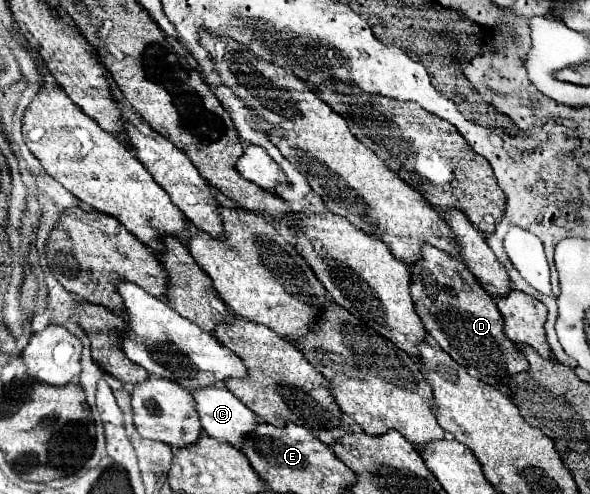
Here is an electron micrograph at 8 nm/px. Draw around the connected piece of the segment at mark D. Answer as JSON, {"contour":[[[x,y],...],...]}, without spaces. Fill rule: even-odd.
{"contour":[[[423,245],[423,259],[409,269],[413,279],[411,295],[415,311],[427,327],[427,333],[445,353],[467,367],[473,377],[497,389],[505,387],[509,377],[527,371],[529,363],[523,351],[505,337],[505,321],[493,297],[481,287],[461,259],[451,257],[431,245]]]}

